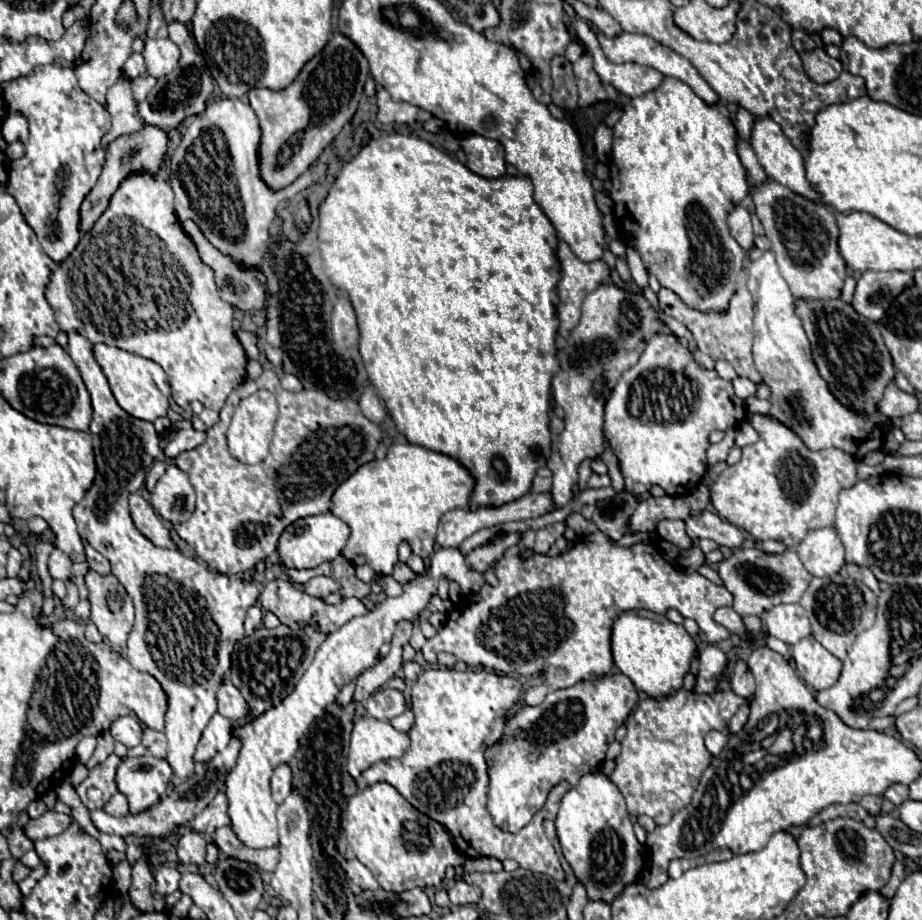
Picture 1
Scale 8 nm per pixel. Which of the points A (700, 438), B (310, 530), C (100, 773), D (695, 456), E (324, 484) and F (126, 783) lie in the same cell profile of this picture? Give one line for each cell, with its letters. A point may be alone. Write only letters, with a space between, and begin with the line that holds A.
A D
B
C
E
F

